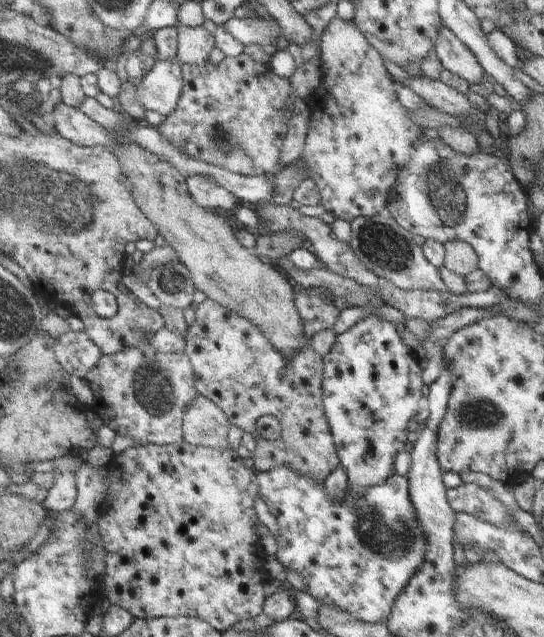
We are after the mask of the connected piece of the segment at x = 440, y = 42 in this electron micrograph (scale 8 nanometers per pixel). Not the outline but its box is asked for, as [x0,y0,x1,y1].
[433,23,486,85]

